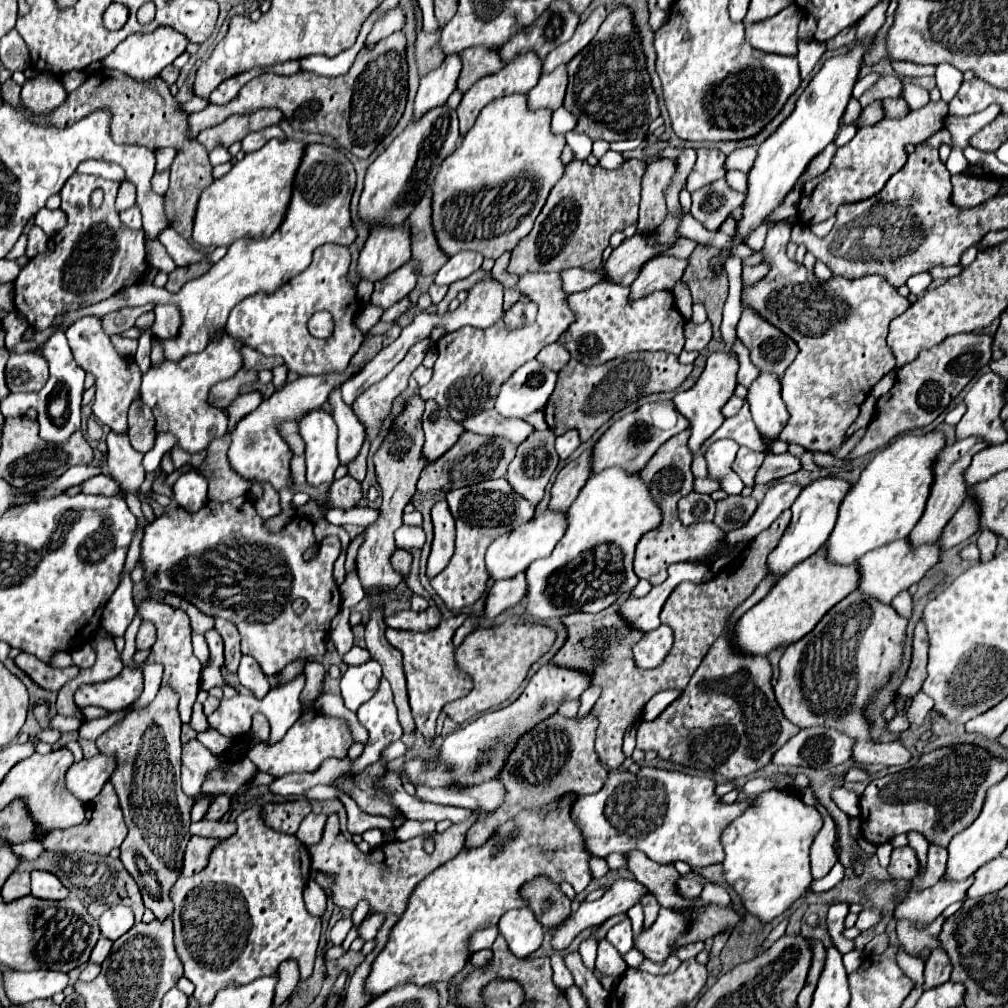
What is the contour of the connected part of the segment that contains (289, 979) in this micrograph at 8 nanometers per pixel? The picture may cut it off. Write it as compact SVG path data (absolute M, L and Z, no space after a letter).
M286 960L284 964L280 964L278 974L280 974L280 978L278 978L278 984L274 990L274 1000L272 1000L274 1006L280 1006L282 1002L286 1002L292 996L296 984L298 984L298 978L300 978L298 966L294 960Z

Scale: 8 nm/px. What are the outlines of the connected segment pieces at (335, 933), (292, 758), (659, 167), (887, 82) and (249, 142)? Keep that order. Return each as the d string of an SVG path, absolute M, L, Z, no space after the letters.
M342 918L340 922L334 924L334 928L332 928L332 932L330 932L330 940L332 940L334 946L340 946L340 944L344 942L344 938L346 938L348 930L352 928L352 924L354 924L352 918Z
M308 710L308 720L298 720L278 744L266 750L264 750L264 744L258 744L252 752L248 752L248 758L256 764L258 770L268 772L274 778L280 778L290 772L316 772L316 768L320 768L320 764L326 758L342 760L346 758L348 748L352 744L354 744L354 738L344 718L334 718L334 716Z
M658 158L646 162L646 172L642 176L642 200L640 200L640 220L638 232L654 232L666 216L664 188L668 186L676 170L674 160Z
M880 76L876 80L876 84L872 84L862 96L860 96L860 104L862 108L866 108L870 102L874 102L874 98L898 98L902 92L902 82L896 76Z
M270 126L270 128L264 128L264 130L258 130L258 132L252 132L248 134L244 140L242 140L242 150L244 152L254 152L254 150L260 150L268 140L272 138L278 138L278 140L286 140L284 132L280 126Z

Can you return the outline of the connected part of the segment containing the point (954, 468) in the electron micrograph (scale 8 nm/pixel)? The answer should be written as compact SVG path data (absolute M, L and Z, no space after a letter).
M968 436L964 440L956 440L952 446L946 446L940 452L940 460L934 464L934 484L932 484L932 490L930 490L930 498L928 498L924 516L920 518L920 522L914 526L914 530L908 536L908 540L914 546L926 544L926 542L936 542L936 538L942 534L944 526L950 522L950 518L956 514L956 510L962 506L962 502L966 498L966 488L968 488L968 484L964 484L966 468L970 466L972 456L976 452L984 450L986 446L990 446L986 440L980 440L978 436Z

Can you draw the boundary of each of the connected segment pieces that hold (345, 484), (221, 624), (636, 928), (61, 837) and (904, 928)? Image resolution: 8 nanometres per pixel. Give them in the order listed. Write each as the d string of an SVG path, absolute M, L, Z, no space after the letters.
M352 476L334 480L330 486L330 492L328 492L328 502L334 508L342 508L342 510L352 508L360 498L362 498L362 488Z
M216 618L216 630L220 632L220 636L224 638L224 646L226 646L226 672L236 672L238 664L240 664L240 634L236 630L236 626L230 620L224 618Z
M638 903L633 906L630 910L628 910L627 916L631 920L633 935L634 938L636 938L643 930L644 914L642 905Z
M108 782L104 790L86 806L86 820L80 826L66 828L66 830L54 830L42 838L44 850L50 852L92 852L92 854L110 854L112 848L120 848L120 844L126 838L126 824L122 820L122 810L118 806L118 796L114 792L114 786Z
M938 916L936 920L932 920L932 924L928 924L928 928L916 928L916 924L912 924L910 920L898 920L898 938L902 942L902 946L908 950L908 954L918 954L924 948L938 948L938 934L942 930L944 924L944 916Z

